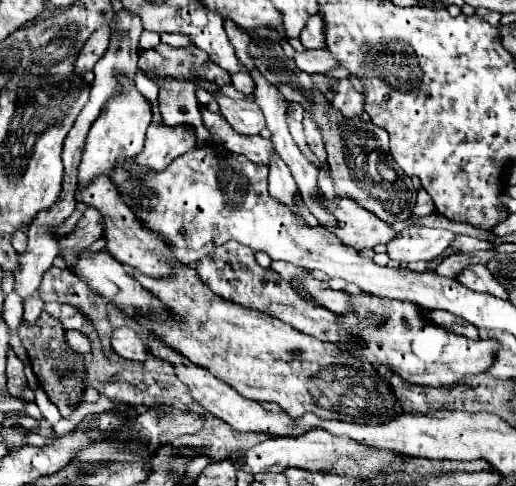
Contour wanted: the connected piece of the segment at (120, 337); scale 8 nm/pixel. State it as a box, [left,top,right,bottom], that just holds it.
[111,327,149,361]

